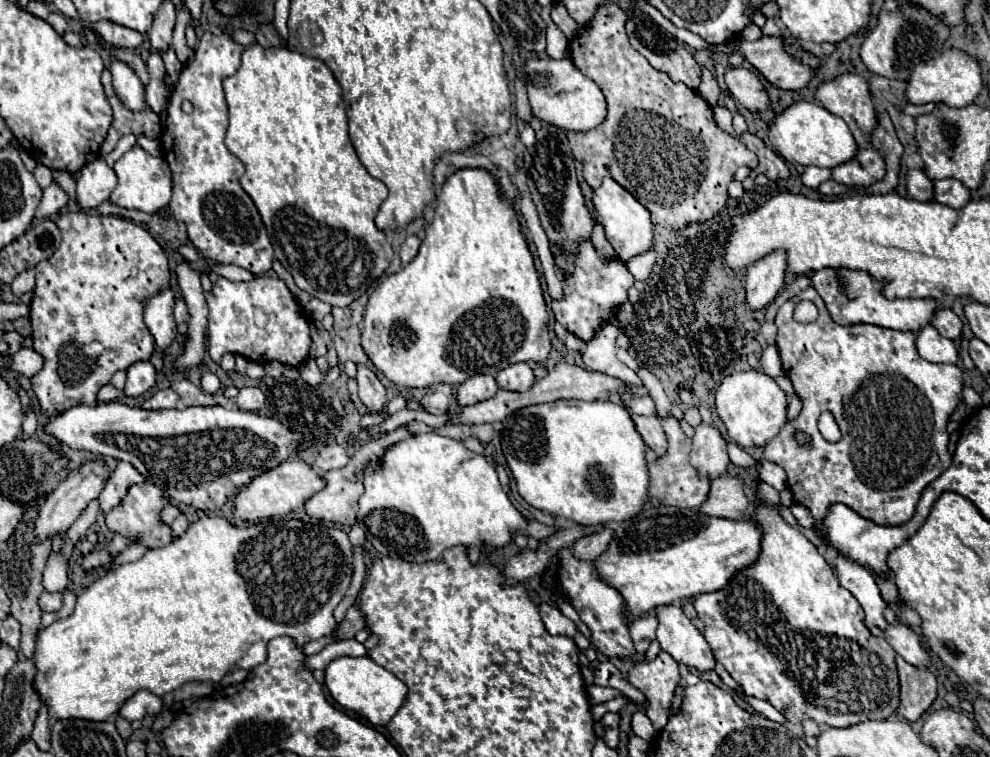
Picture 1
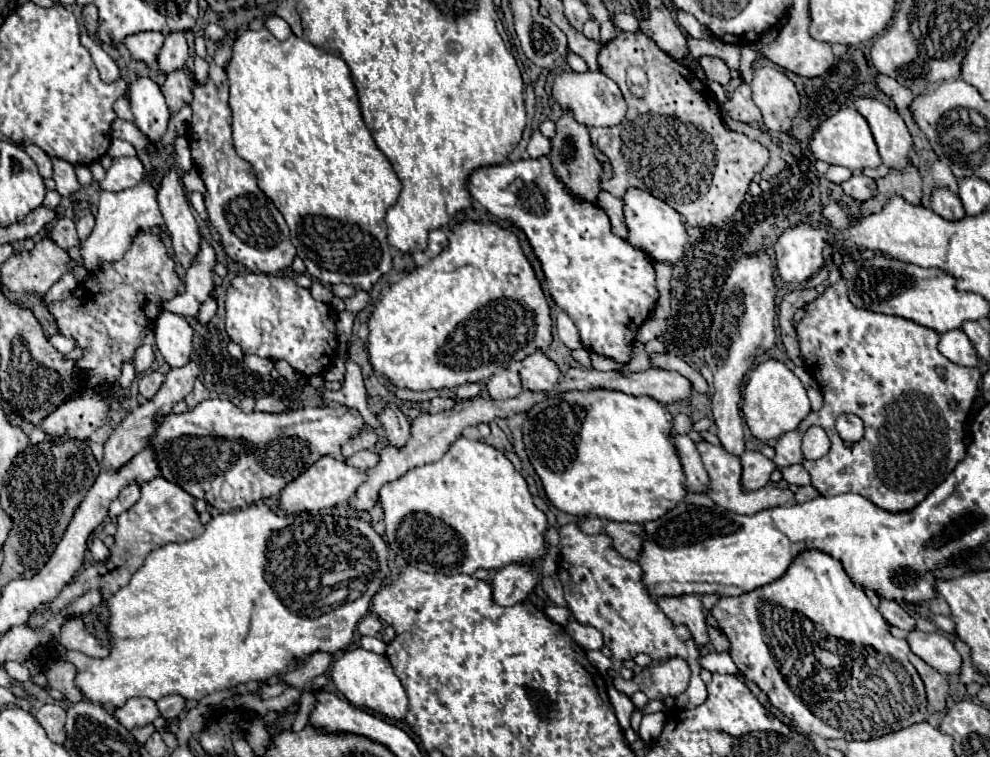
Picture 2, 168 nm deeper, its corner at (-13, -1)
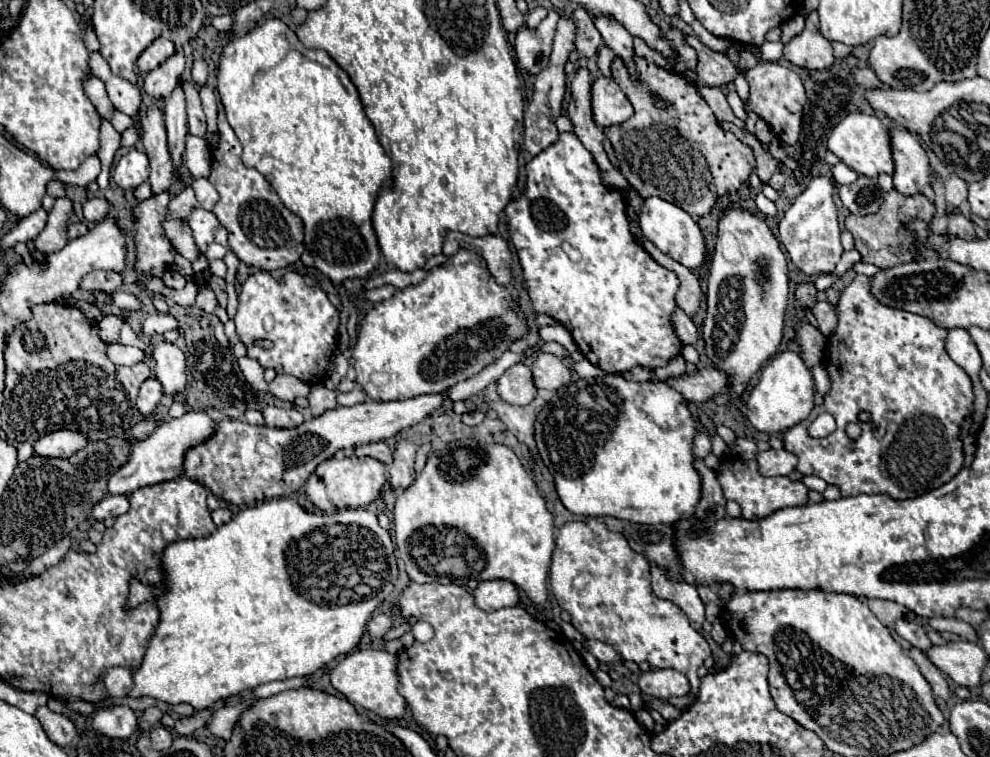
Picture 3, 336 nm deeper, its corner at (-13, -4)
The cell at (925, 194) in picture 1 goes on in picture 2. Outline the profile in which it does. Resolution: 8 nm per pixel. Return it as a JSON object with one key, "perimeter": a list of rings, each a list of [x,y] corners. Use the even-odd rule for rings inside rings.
{"perimeter":[[[938,188],[932,194],[932,210],[936,214],[942,214],[942,218],[950,218],[950,220],[958,220],[966,216],[966,210],[960,202],[960,198],[948,190],[948,188]]]}

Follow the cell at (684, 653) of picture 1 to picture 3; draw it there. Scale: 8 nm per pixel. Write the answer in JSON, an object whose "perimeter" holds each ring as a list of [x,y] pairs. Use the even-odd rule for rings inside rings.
{"perimeter":[[[652,567],[652,589],[654,589],[656,597],[672,601],[674,605],[678,605],[686,613],[686,617],[690,619],[692,627],[696,631],[702,631],[704,603],[700,601],[696,587],[682,583],[678,573]]]}

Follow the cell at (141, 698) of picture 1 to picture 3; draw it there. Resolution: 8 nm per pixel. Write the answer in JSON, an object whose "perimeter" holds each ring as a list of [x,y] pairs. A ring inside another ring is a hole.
{"perimeter":[[[112,707],[100,709],[92,721],[98,733],[106,733],[108,737],[128,739],[132,733],[138,731],[138,717],[130,707]]]}

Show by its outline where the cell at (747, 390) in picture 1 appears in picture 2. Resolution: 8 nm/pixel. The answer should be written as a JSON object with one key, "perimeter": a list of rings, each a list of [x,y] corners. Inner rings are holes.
{"perimeter":[[[780,360],[760,362],[746,378],[744,394],[742,394],[742,412],[750,432],[762,440],[774,440],[782,434],[796,430],[798,424],[810,414],[810,400],[806,396],[806,388],[796,378],[796,374]]]}

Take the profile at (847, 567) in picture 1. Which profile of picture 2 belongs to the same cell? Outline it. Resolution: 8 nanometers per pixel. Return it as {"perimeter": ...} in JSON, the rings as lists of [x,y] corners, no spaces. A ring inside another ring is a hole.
{"perimeter":[[[880,600],[878,610],[890,626],[898,626],[902,630],[914,630],[916,628],[916,620],[912,616],[908,616],[906,610],[894,600]]]}

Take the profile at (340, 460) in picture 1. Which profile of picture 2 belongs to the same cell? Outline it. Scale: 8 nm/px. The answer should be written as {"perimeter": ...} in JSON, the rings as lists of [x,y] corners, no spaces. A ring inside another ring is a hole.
{"perimeter":[[[360,450],[352,458],[348,458],[346,462],[352,464],[352,466],[356,466],[356,468],[360,468],[360,470],[368,470],[368,468],[376,466],[378,460],[380,460],[378,452],[374,452],[374,450]]]}

